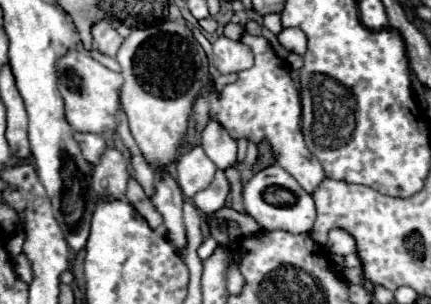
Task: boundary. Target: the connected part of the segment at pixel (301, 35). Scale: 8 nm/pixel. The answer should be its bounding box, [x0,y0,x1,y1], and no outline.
[277,28,307,54]

